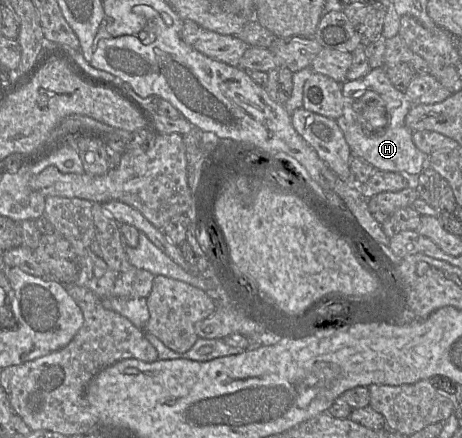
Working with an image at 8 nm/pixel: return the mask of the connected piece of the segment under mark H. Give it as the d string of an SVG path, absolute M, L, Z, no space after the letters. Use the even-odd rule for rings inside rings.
M385 67L371 69L363 78L342 83L344 96L343 114L336 120L353 156L370 163L376 170L398 172L412 180L428 166L428 156L413 143L413 132L405 125L405 118L413 104L405 93L390 82ZM372 99L383 100L386 108L386 124L383 128L373 128L364 119L364 108Z

